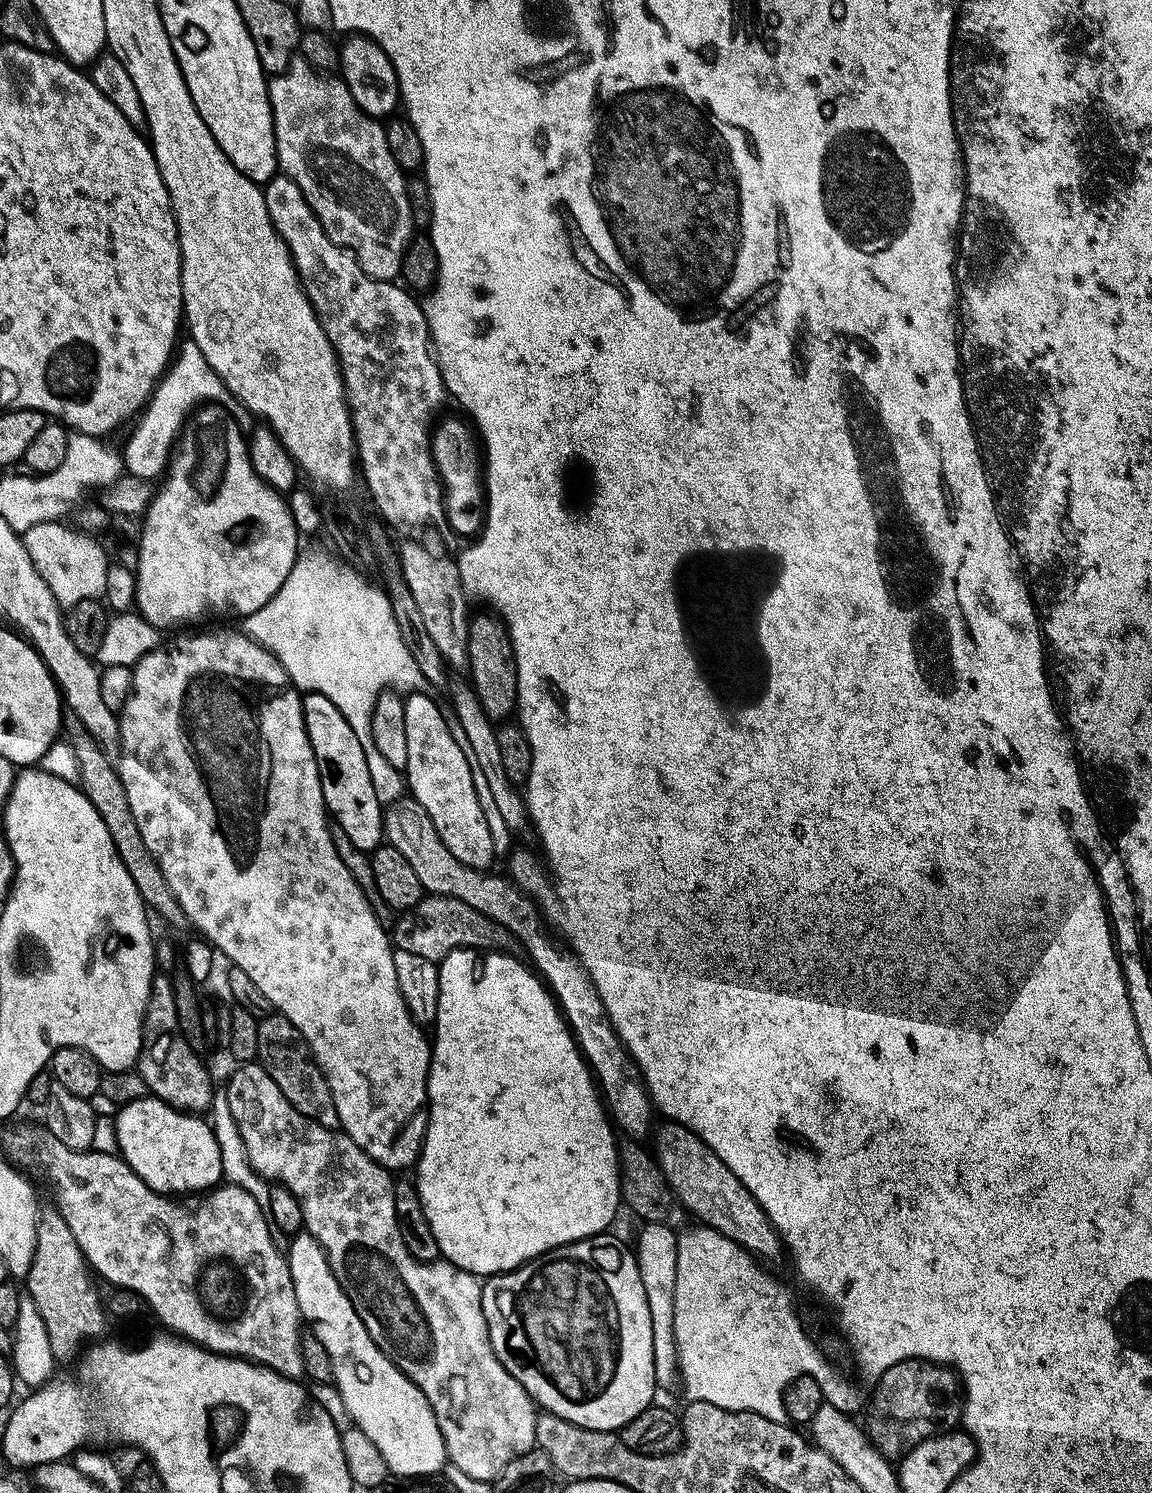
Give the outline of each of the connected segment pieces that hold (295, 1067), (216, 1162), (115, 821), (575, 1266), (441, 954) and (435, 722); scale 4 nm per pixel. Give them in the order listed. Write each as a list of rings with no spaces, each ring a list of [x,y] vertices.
[[[269,1014],[260,1020],[258,1026],[259,1065],[278,1082],[278,1090],[286,1094],[286,1102],[298,1110],[307,1120],[313,1120],[324,1128],[333,1130],[340,1128],[338,1110],[334,1106],[334,1098],[330,1094],[330,1086],[324,1072],[316,1065],[316,1057],[312,1049],[304,1041],[304,1035],[284,1016]]]
[[[155,1098],[126,1105],[115,1113],[114,1119],[119,1155],[150,1190],[180,1198],[183,1192],[207,1193],[225,1179],[222,1152],[207,1119],[180,1112]]]
[[[77,716],[67,717],[66,740],[74,746],[74,754],[78,757],[79,787],[90,798],[90,802],[94,802],[94,810],[102,814],[102,822],[106,822],[106,830],[110,830],[110,838],[114,838],[118,858],[122,858],[122,866],[130,870],[130,878],[134,878],[134,886],[138,886],[138,894],[142,894],[145,905],[155,915],[157,912],[170,927],[187,929],[189,923],[186,914],[178,898],[174,898],[174,890],[170,890],[154,854],[150,854],[150,849],[142,838],[142,830],[138,830],[134,810],[130,810],[130,798],[126,798],[126,786],[122,786],[122,778],[114,767],[113,761],[104,753],[102,746],[98,746],[96,739],[86,731]]]
[[[601,1234],[590,1240],[580,1240],[577,1244],[567,1244],[564,1248],[557,1248],[556,1251],[525,1264],[523,1268],[515,1268],[513,1272],[505,1272],[503,1276],[491,1277],[483,1285],[483,1290],[484,1313],[496,1357],[547,1415],[562,1418],[567,1424],[575,1424],[577,1428],[616,1434],[653,1407],[655,1400],[652,1399],[658,1391],[654,1358],[654,1322],[650,1318],[650,1302],[646,1298],[646,1286],[642,1286],[642,1274],[636,1261],[636,1253],[629,1245],[627,1248],[626,1245],[619,1244],[612,1234]]]
[[[425,895],[424,899],[418,902],[415,910],[403,913],[395,921],[394,944],[396,948],[407,950],[409,954],[418,954],[430,962],[441,965],[446,957],[463,948],[474,948],[481,954],[511,953],[512,944],[514,948],[514,937],[498,922],[474,910],[474,906],[466,906],[466,902],[458,902],[458,898]]]
[[[412,694],[404,701],[406,742],[410,746],[406,788],[408,784],[412,791],[409,792],[411,799],[417,800],[422,810],[430,814],[434,830],[438,830],[446,850],[450,850],[450,854],[454,854],[458,862],[477,870],[491,869],[491,864],[497,863],[498,857],[495,854],[490,827],[482,814],[481,803],[478,802],[474,788],[474,775],[471,774],[468,761],[469,753],[458,739],[450,720],[448,725],[443,710],[430,697],[424,695]]]

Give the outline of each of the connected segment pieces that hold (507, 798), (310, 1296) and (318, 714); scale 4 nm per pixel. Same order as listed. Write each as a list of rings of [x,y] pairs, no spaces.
[[[456,678],[451,681],[450,693],[452,692],[452,708],[456,711],[455,723],[460,723],[459,731],[464,731],[463,739],[466,741],[470,753],[478,758],[478,763],[482,766],[482,771],[486,774],[487,781],[490,782],[491,793],[494,794],[495,801],[498,802],[499,812],[502,813],[506,826],[517,837],[524,836],[527,832],[533,831],[532,815],[528,812],[528,801],[525,793],[517,785],[512,784],[505,772],[504,759],[498,747],[496,737],[498,728],[491,716],[486,714],[482,702],[477,699],[469,681],[464,678]]]
[[[300,1234],[291,1241],[291,1244],[292,1249],[287,1249],[286,1259],[290,1266],[290,1274],[294,1278],[294,1294],[298,1294],[300,1315],[303,1323],[307,1327],[308,1324],[312,1327],[309,1328],[311,1335],[316,1336],[318,1342],[322,1342],[322,1346],[326,1346],[326,1351],[330,1353],[330,1362],[334,1362],[336,1375],[334,1388],[340,1391],[340,1400],[344,1403],[349,1418],[352,1419],[349,1421],[360,1428],[362,1434],[366,1434],[366,1438],[374,1442],[374,1446],[378,1446],[378,1451],[381,1452],[382,1458],[386,1458],[386,1466],[393,1477],[439,1477],[450,1461],[440,1423],[430,1402],[424,1397],[422,1390],[418,1390],[418,1386],[414,1386],[414,1382],[410,1382],[410,1378],[406,1378],[406,1374],[402,1374],[402,1370],[398,1370],[398,1366],[394,1366],[394,1362],[390,1362],[386,1354],[382,1354],[374,1338],[370,1338],[370,1330],[366,1330],[362,1318],[358,1318],[354,1302],[350,1302],[338,1278],[332,1273],[330,1262],[320,1248],[319,1242],[312,1236]]]
[[[304,696],[304,717],[310,734],[310,746],[314,746],[314,754],[318,762],[318,770],[322,778],[322,794],[324,805],[328,807],[331,819],[350,837],[350,842],[358,846],[358,850],[373,853],[385,843],[384,813],[385,805],[380,803],[378,794],[374,794],[374,782],[370,778],[370,766],[366,762],[366,750],[362,750],[362,742],[358,742],[358,734],[354,734],[354,726],[342,718],[342,710],[330,702],[325,696]]]

